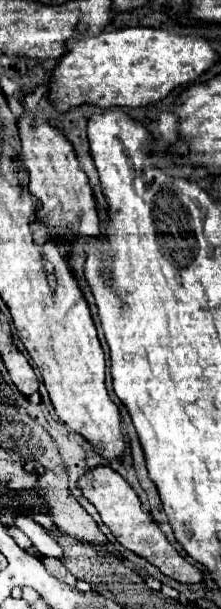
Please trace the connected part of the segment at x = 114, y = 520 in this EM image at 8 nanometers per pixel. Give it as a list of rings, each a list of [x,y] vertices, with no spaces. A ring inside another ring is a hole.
[[[99,466],[91,472],[87,472],[81,482],[79,488],[83,490],[85,498],[99,510],[101,520],[109,526],[109,530],[113,532],[113,536],[131,552],[143,556],[145,560],[149,560],[153,566],[157,566],[165,576],[179,580],[183,584],[195,584],[203,580],[203,572],[199,568],[195,568],[193,564],[189,564],[175,548],[173,544],[167,540],[167,536],[163,534],[161,526],[151,518],[149,512],[143,510],[139,496],[135,494],[135,490],[127,484],[127,480],[115,472],[109,466]]]

